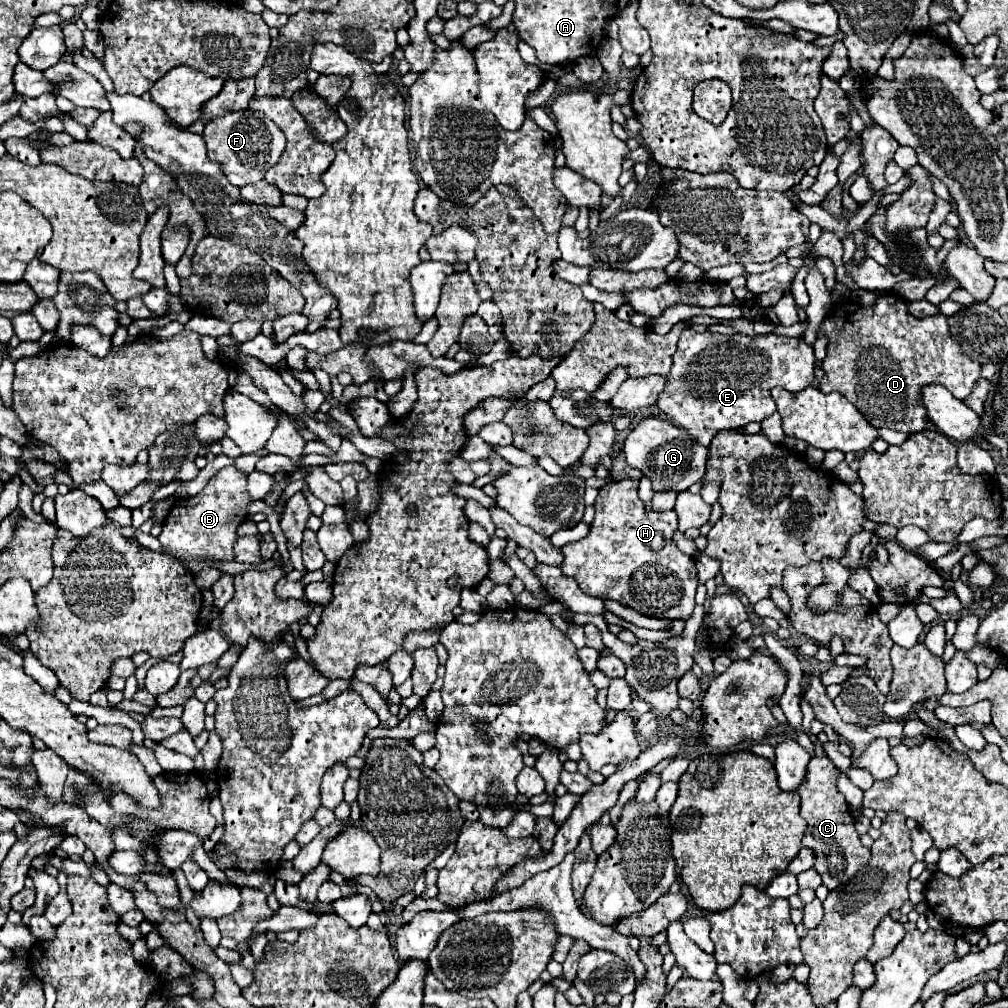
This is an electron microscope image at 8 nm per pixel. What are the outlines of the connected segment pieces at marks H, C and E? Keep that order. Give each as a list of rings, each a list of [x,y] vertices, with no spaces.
[[[613,481],[599,489],[589,535],[563,547],[565,561],[561,569],[567,577],[577,579],[581,591],[587,595],[619,601],[647,617],[689,619],[699,579],[695,559],[681,553],[675,545],[675,531],[677,515],[673,511],[647,511],[639,499],[637,481]]]
[[[813,757],[809,761],[807,779],[797,789],[801,795],[801,817],[807,821],[807,833],[803,835],[803,847],[815,851],[815,871],[823,877],[827,889],[837,889],[847,883],[869,861],[871,853],[861,845],[855,831],[855,821],[849,813],[845,797],[837,791],[837,769],[827,757]]]
[[[685,329],[679,337],[673,367],[667,375],[665,391],[657,399],[657,407],[675,423],[691,433],[701,445],[709,447],[715,433],[723,429],[739,429],[751,421],[763,421],[775,413],[771,389],[783,387],[799,393],[815,379],[813,347],[803,337],[785,335],[721,335],[697,333]]]

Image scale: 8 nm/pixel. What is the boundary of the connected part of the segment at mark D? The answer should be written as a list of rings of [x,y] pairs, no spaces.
[[[891,291],[887,297],[879,297],[875,305],[863,307],[863,319],[857,319],[859,311],[859,307],[851,307],[851,311],[847,311],[847,317],[831,313],[831,317],[823,319],[819,327],[819,333],[825,333],[829,337],[827,357],[821,365],[825,375],[821,379],[819,389],[823,393],[839,391],[871,421],[871,425],[905,433],[919,433],[927,425],[927,413],[923,411],[921,403],[921,389],[925,385],[939,383],[947,387],[957,399],[963,399],[971,393],[975,381],[981,377],[981,365],[971,361],[971,357],[967,357],[959,349],[959,343],[953,341],[947,317],[935,315],[917,319],[905,311],[905,301],[895,291]]]

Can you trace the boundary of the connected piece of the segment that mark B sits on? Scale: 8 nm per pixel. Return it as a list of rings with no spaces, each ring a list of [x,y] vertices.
[[[235,465],[223,467],[199,495],[187,499],[187,503],[175,504],[163,522],[159,541],[179,559],[213,557],[215,561],[233,561],[237,527],[247,519],[249,503],[253,503],[253,499],[247,491],[247,473],[239,471]]]

